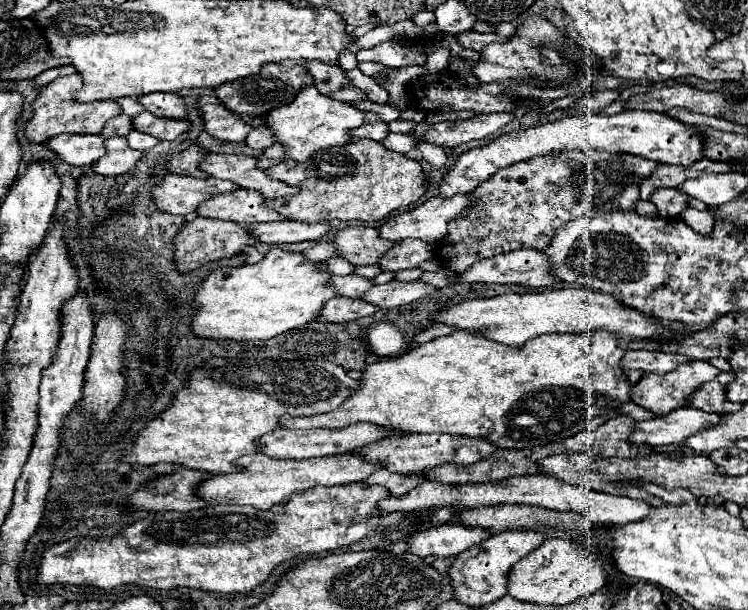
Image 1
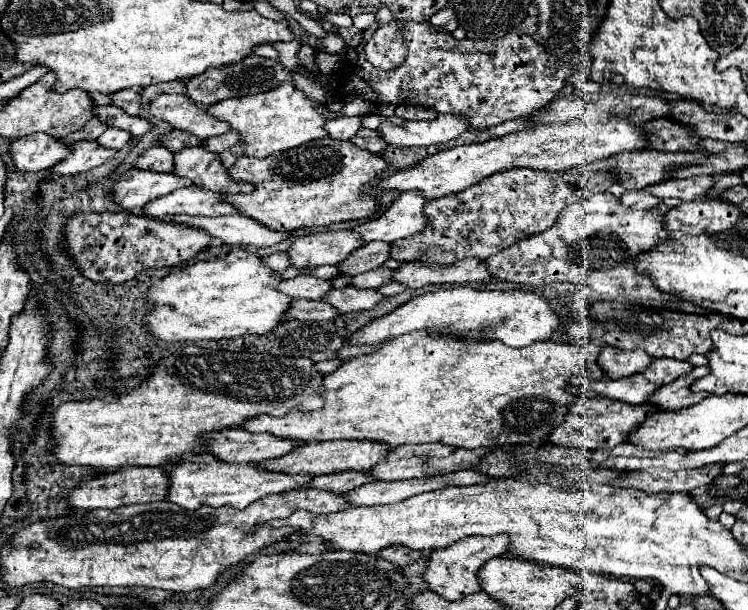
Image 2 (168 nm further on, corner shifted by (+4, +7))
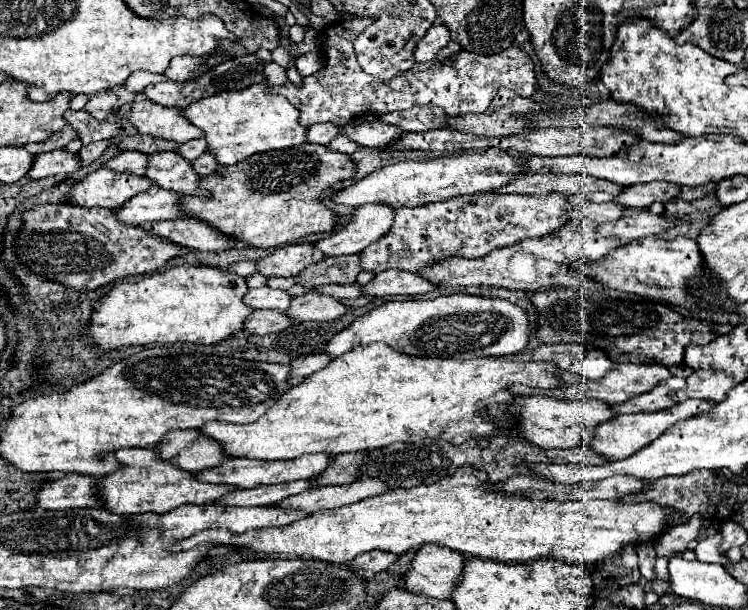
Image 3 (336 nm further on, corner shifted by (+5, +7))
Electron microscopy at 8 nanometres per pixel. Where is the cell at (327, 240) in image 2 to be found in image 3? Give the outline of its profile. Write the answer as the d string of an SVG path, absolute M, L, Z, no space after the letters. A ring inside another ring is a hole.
M288 244L278 248L274 254L256 260L256 270L266 278L272 276L298 276L306 264L322 260L320 252L314 252L312 244Z

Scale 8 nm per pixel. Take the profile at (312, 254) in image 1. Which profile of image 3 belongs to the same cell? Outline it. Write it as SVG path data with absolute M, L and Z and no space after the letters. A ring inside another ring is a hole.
M236 262L236 264L232 264L232 266L228 268L228 272L246 278L246 276L254 274L254 262Z

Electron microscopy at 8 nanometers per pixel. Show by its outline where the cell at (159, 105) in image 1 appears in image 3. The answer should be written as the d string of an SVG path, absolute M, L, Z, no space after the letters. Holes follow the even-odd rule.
M114 92L94 94L94 96L90 96L90 100L84 106L84 110L88 114L92 114L96 120L110 120L114 116L114 108L116 108L116 94Z

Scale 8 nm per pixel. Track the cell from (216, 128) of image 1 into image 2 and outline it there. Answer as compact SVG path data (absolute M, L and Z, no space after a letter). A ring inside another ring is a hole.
M159 94L151 102L149 112L169 122L173 128L187 130L203 140L225 134L231 128L223 120L217 120L215 116L211 116L207 108L203 108L203 104L197 104L183 94Z

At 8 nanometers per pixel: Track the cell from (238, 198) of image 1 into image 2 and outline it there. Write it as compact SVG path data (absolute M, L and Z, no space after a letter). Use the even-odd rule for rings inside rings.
M199 186L179 188L171 196L153 200L143 208L145 214L153 218L163 218L167 214L189 214L189 216L225 216L239 214L239 210L229 202L219 202L219 192L205 190Z

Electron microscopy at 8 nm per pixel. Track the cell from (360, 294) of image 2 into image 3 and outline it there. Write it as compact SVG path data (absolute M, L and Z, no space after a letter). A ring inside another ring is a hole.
M302 294L290 300L290 306L284 310L284 314L288 318L292 318L294 322L322 322L322 320L336 320L338 316L342 316L348 308L344 308L340 304L340 300L330 298L330 296L322 296L322 294Z

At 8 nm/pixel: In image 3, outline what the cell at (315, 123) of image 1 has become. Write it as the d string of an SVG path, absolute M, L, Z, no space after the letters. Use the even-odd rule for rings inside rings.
M252 84L236 92L222 92L196 100L180 112L190 124L204 132L208 144L206 152L222 166L236 164L258 152L292 148L306 142L306 128L298 124L298 110L286 98L270 96L266 90L266 84Z

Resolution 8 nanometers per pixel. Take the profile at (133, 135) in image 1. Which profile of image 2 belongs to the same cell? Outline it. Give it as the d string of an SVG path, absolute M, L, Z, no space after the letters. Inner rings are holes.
M107 128L97 140L99 140L99 144L103 144L107 148L119 150L119 148L123 148L131 140L131 132L121 130L121 128Z

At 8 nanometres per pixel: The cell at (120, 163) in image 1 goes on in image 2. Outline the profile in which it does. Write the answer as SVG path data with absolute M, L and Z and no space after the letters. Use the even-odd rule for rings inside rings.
M97 140L75 142L71 156L67 160L55 164L53 172L59 172L59 174L79 174L79 172L87 172L87 170L93 170L93 168L105 164L115 154L117 154L117 150L105 148Z

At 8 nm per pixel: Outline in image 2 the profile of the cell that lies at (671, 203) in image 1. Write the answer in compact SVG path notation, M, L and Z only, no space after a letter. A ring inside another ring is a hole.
M627 190L619 200L629 210L653 210L661 204L661 200L657 196L645 192L645 190Z

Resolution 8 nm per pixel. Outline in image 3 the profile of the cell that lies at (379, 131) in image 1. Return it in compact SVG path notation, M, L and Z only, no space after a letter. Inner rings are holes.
M314 124L306 130L306 142L312 142L312 144L328 144L334 136L338 136L338 126L334 124Z

